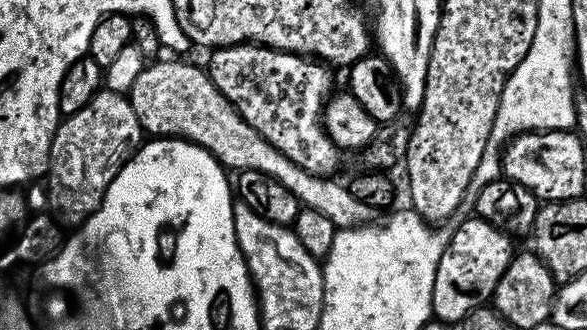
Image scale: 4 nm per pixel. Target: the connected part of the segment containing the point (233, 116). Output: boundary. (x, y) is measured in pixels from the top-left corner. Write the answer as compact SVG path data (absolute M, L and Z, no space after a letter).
M158 61L155 65L147 64L139 73L139 77L128 92L132 111L136 111L136 119L142 125L147 134L158 139L185 139L199 145L211 153L219 165L227 170L247 169L250 173L263 173L274 181L283 185L289 196L297 199L305 208L315 209L320 215L327 217L333 223L335 230L357 229L360 225L373 222L376 217L375 209L361 196L349 193L342 185L337 185L334 179L315 177L301 169L294 161L290 160L282 150L271 145L269 141L257 133L252 126L243 119L242 114L234 108L234 105L212 83L209 72L205 68L197 69L186 61Z

